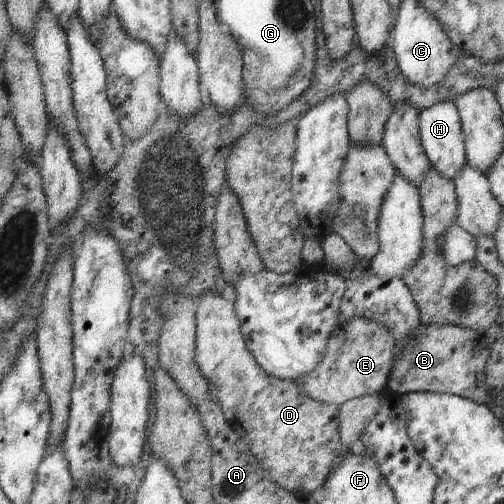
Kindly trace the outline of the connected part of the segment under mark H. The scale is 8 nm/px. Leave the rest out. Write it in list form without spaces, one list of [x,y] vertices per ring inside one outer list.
[[[439,100],[433,102],[433,106],[425,106],[423,110],[419,110],[417,128],[423,154],[430,166],[447,180],[453,181],[457,172],[461,172],[461,168],[466,164],[462,129],[454,103],[451,100]]]

